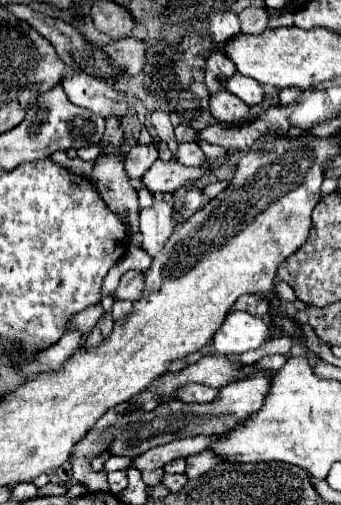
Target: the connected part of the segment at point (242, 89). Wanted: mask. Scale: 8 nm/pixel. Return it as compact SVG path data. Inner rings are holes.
M240 72L232 74L232 78L228 78L228 86L226 86L228 92L232 92L234 96L242 98L246 104L254 106L254 104L262 104L262 100L266 98L264 90L262 90L262 84L252 80L252 78L244 78Z

